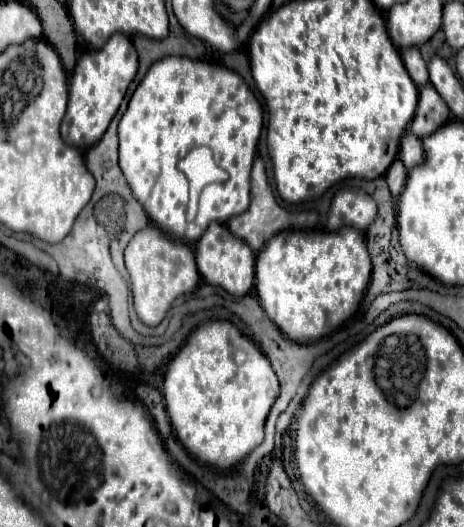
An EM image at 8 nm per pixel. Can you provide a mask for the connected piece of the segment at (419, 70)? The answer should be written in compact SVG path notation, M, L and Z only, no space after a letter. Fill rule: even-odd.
M416 46L412 48L402 48L400 50L402 54L402 60L404 60L404 66L410 74L410 78L420 86L420 84L426 84L428 82L428 70L426 70L426 62L422 60L420 56L420 50Z

